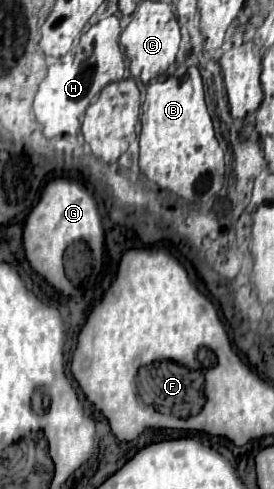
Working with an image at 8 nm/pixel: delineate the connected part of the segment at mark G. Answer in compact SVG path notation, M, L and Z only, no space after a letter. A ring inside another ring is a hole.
M66 177L52 179L50 183L46 183L40 201L26 217L24 251L34 271L38 271L52 287L60 289L64 295L72 295L74 287L64 273L62 257L66 247L78 239L86 241L90 247L98 247L98 255L104 257L104 231L102 231L96 201L80 181L66 179Z

